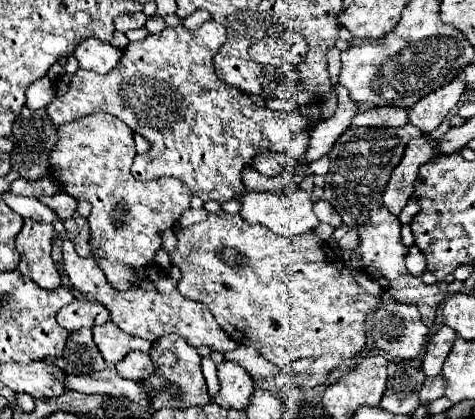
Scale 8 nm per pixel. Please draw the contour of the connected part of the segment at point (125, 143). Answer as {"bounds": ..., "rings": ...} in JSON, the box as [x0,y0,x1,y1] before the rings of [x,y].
{"bounds":[50,112,192,290],"rings":[[[94,112],[60,126],[58,144],[54,146],[50,154],[50,172],[52,172],[52,178],[58,182],[58,186],[70,196],[92,204],[92,212],[88,216],[92,246],[94,246],[92,254],[98,258],[108,280],[120,290],[130,286],[134,268],[150,266],[154,262],[154,256],[162,246],[160,232],[170,230],[176,224],[180,214],[190,208],[190,198],[192,198],[192,192],[188,190],[188,186],[184,186],[184,182],[176,178],[158,178],[152,182],[134,180],[134,176],[130,174],[134,156],[136,156],[134,132],[122,120],[106,112]]]}

